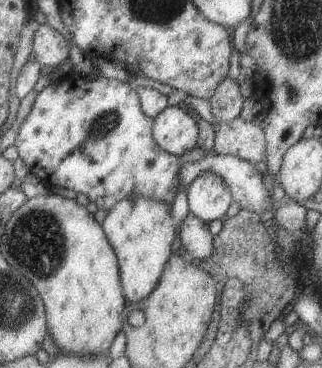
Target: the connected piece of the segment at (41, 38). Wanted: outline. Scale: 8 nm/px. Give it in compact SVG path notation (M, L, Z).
M48 23L39 24L33 34L32 54L43 71L53 70L68 56L69 46L63 36Z

